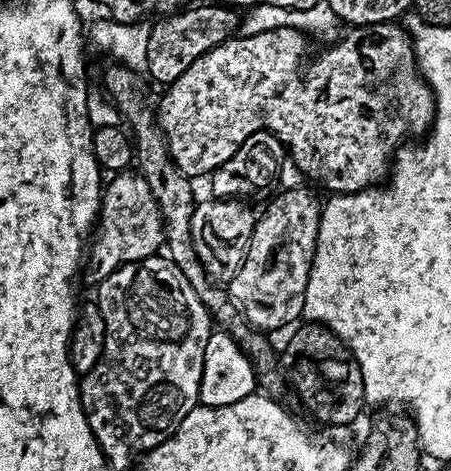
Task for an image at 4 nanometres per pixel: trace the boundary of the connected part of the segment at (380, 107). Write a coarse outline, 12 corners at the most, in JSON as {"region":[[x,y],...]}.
{"region":[[397,23],[306,68],[297,28],[238,34],[156,104],[214,172],[257,132],[327,193],[390,175],[434,92]]}

